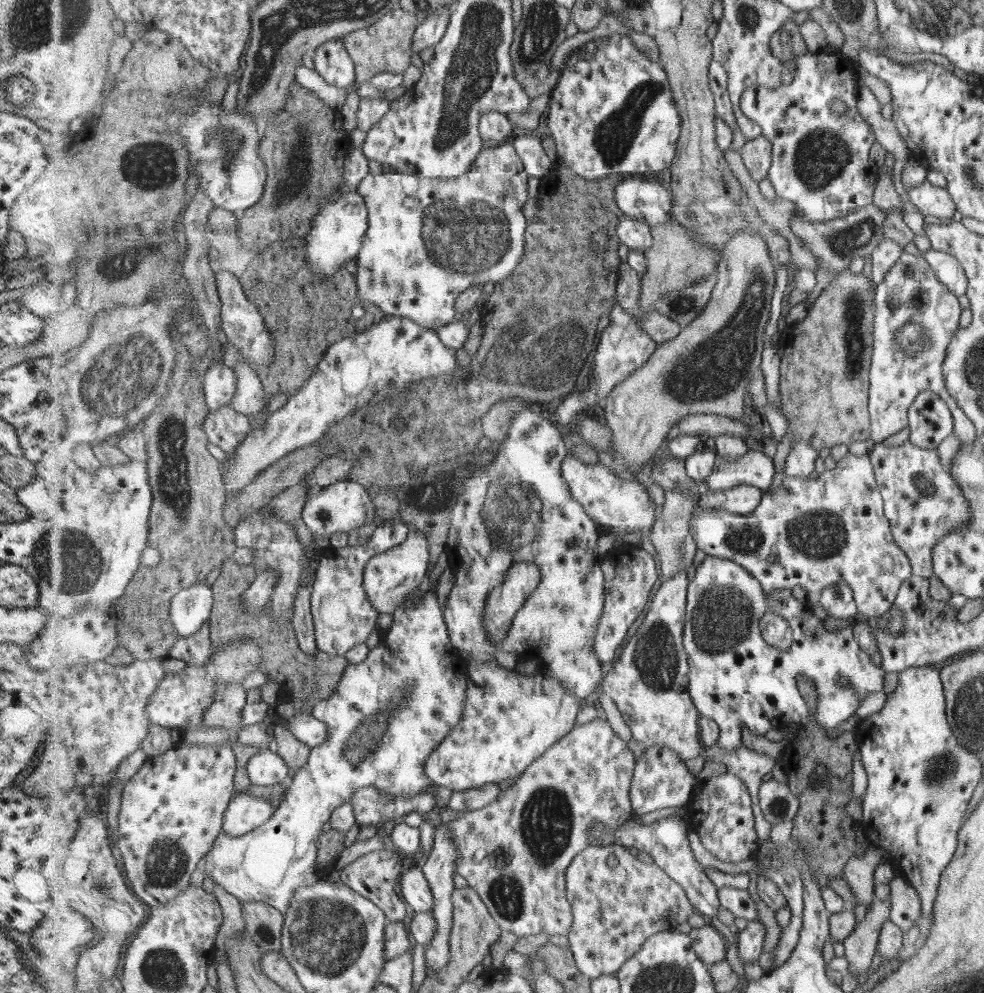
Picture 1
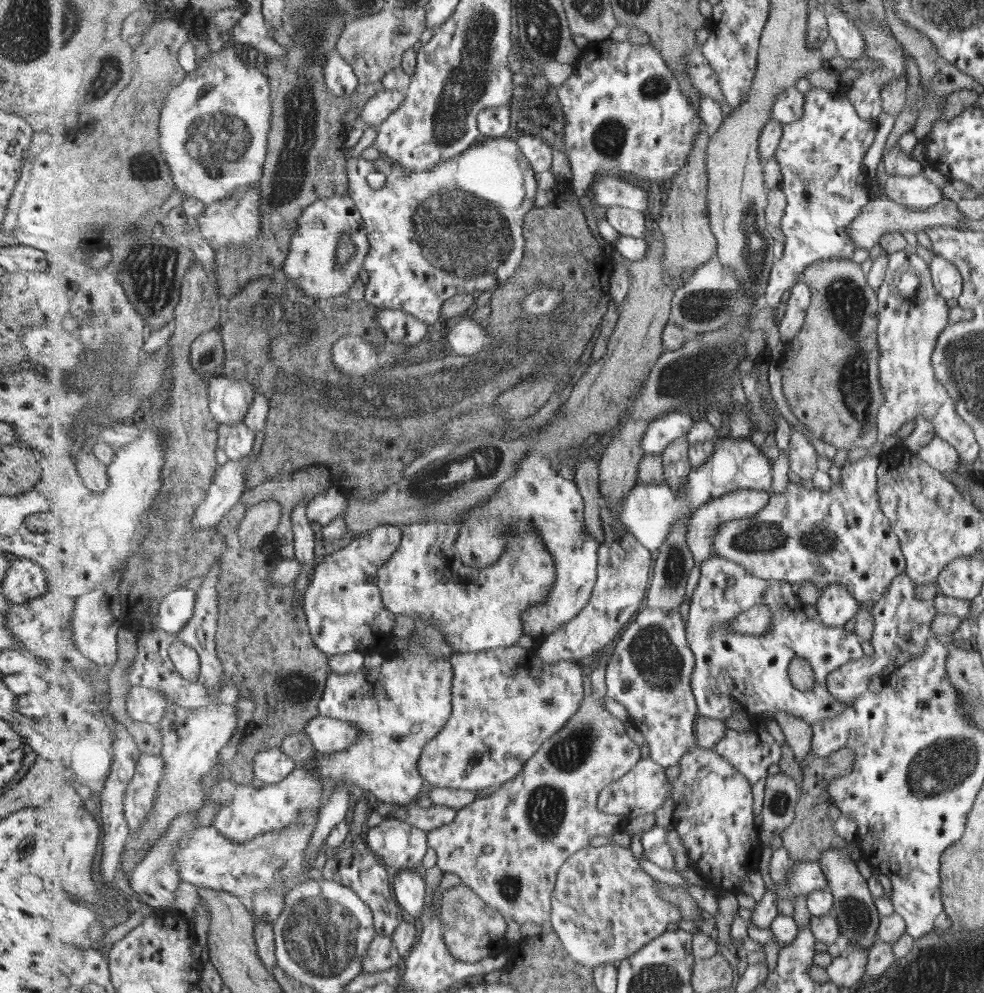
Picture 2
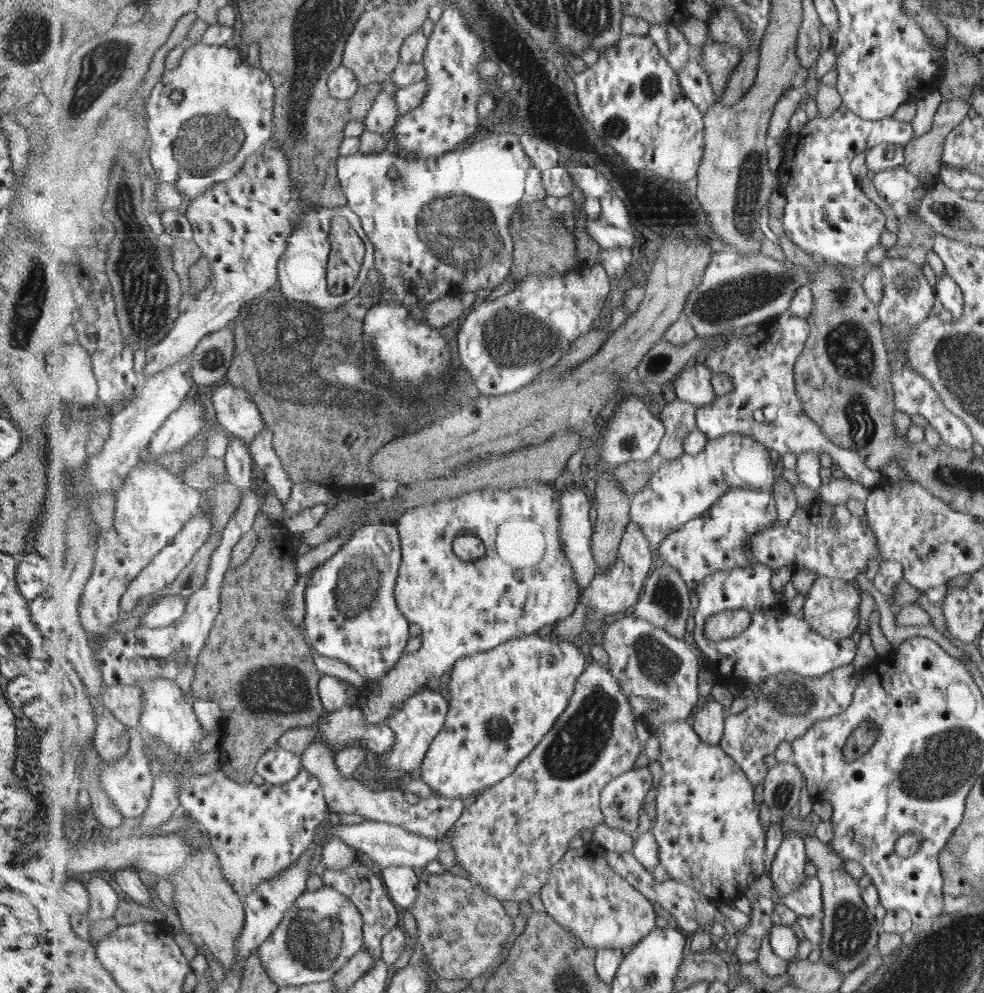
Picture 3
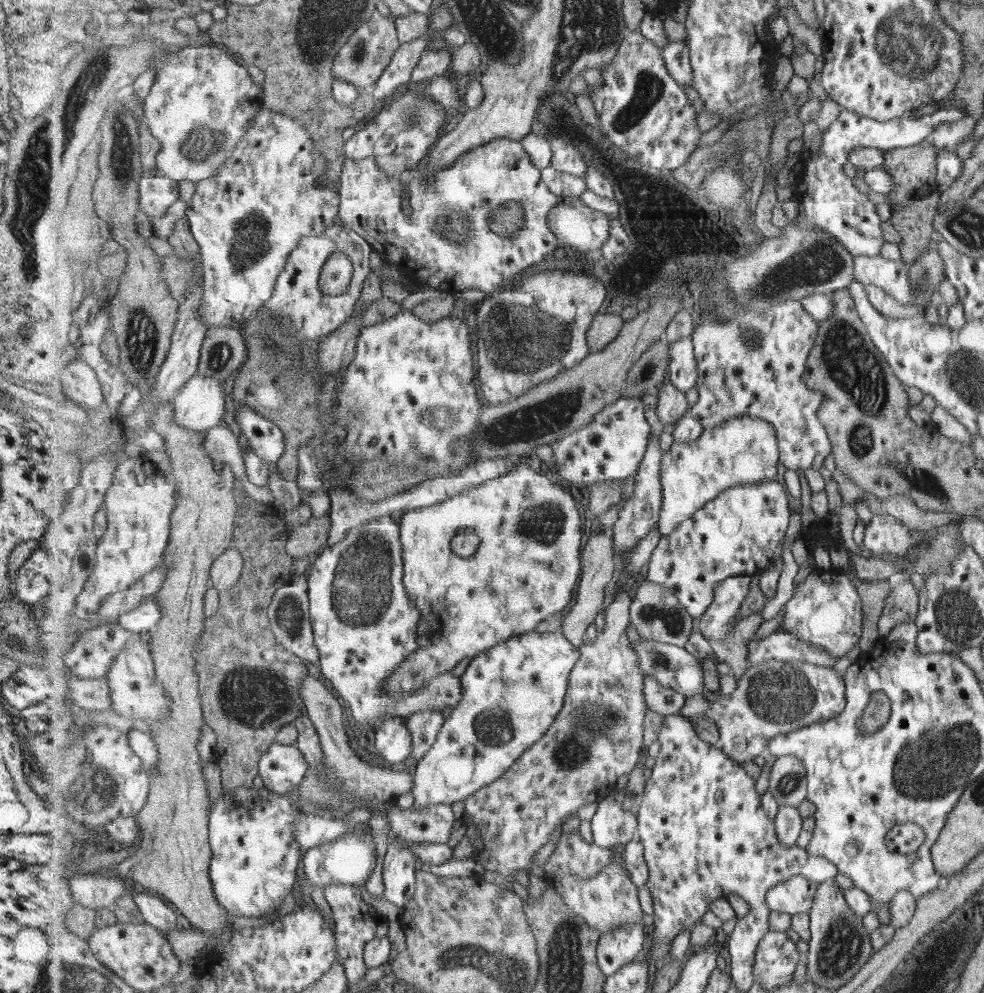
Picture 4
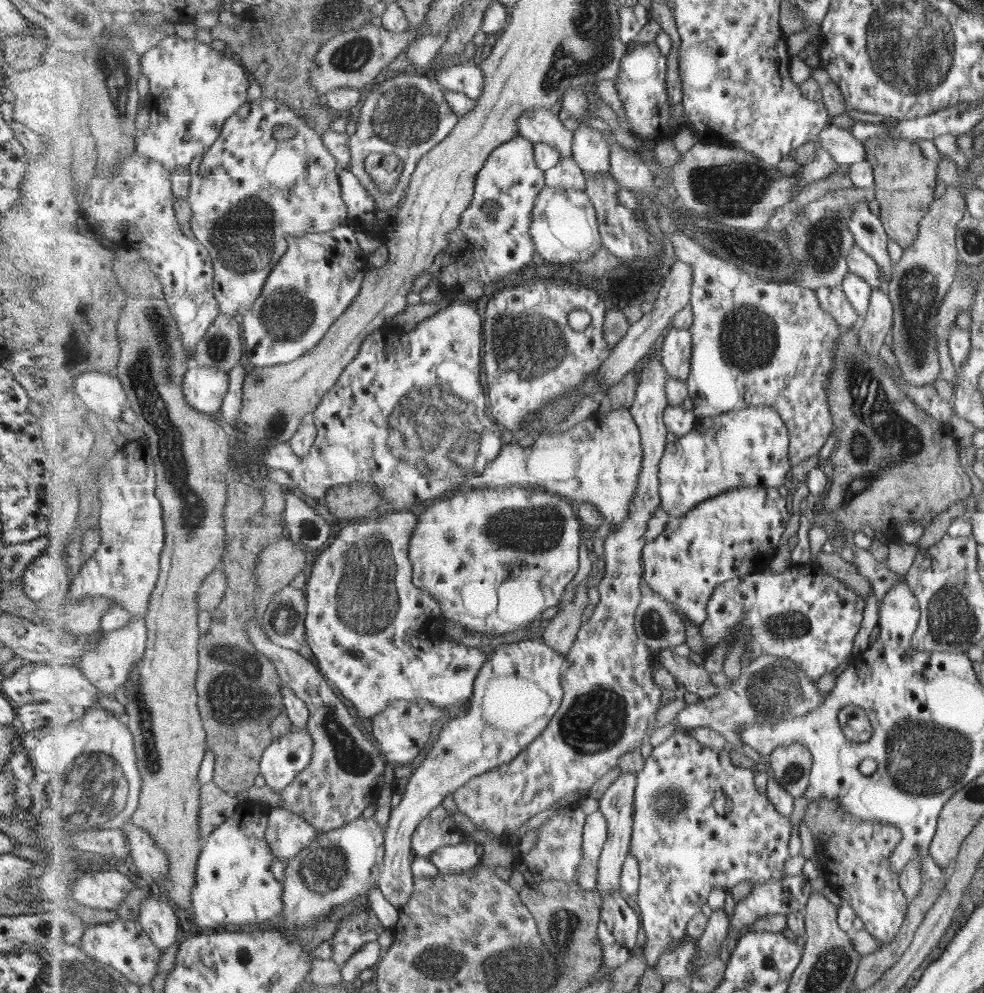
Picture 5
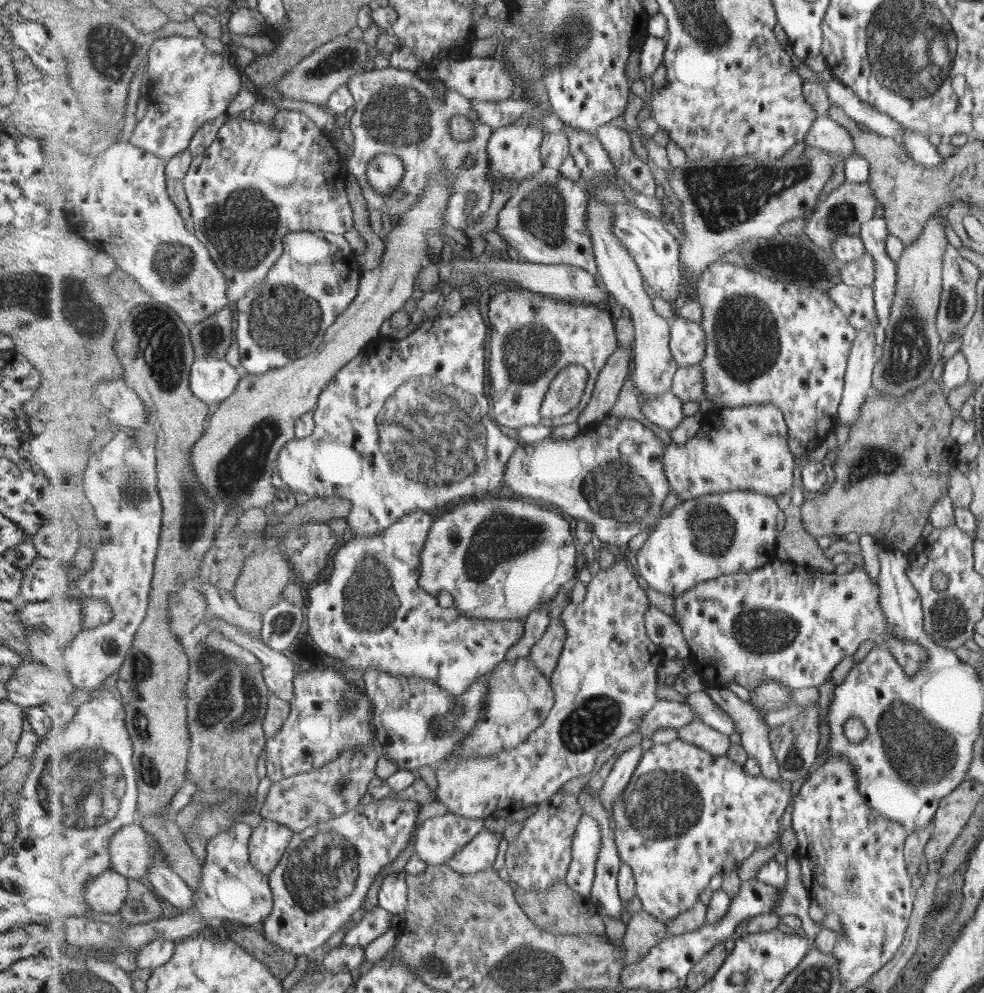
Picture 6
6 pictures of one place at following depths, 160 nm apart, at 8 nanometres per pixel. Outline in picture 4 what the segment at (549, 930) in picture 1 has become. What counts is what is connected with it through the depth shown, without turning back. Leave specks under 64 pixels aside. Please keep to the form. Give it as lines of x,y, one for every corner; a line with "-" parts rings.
623,583
615,595
614,601
605,611
604,631
598,632
595,641
586,641
580,647
582,655
570,674
566,703
543,740
525,752
501,779
481,788
465,801
466,811
461,821
467,828
466,836
474,850
472,857
484,869
500,872
511,883
515,882
517,872
527,872
533,868
537,851
551,840
553,832
563,828
561,819
577,815
585,804
603,803
617,780
623,774
629,775
639,762
643,746
643,720
649,708
638,652
627,637
627,626
632,625
630,608
634,598
631,598
629,588

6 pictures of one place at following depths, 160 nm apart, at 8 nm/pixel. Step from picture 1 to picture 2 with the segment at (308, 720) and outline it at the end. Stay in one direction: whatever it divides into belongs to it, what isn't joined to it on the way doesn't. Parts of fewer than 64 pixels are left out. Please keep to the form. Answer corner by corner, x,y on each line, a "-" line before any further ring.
316,716
304,731
313,741
317,754
347,750
362,735
354,722
345,722
329,716

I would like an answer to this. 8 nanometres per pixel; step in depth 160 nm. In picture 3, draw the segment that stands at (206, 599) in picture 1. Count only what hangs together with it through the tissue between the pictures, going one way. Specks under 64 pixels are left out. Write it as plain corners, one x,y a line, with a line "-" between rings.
163,595
151,605
142,618
142,626
149,628
169,627
185,613
188,600
179,595

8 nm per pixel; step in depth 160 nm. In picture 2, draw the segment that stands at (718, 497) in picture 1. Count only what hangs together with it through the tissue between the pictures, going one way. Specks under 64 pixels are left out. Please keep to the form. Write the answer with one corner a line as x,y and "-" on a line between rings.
739,489
719,497
718,499
711,499
710,502
703,503
692,514
688,524
688,543
691,547
691,552
694,554
695,560
703,564
707,559
716,556
714,552
714,542
716,532
721,523
730,520
746,519
758,514
770,502
771,491
760,491
755,489

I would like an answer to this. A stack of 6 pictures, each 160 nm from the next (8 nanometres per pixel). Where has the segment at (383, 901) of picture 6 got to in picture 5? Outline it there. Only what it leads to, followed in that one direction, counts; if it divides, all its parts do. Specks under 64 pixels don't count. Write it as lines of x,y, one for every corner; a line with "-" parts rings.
527,639
497,646
487,660
487,664
479,671
474,682
474,695
469,700
465,713
455,712
450,721
443,724
438,739
432,744
427,756
419,767
413,770
409,785
402,795
402,800
391,811
388,827
385,828
386,857
377,882
387,900
398,909
403,908
414,895
416,877
411,872
414,856
411,856
412,836
417,828
434,812
443,800
455,795
457,789
465,784
491,772
497,767
515,760
523,749
534,743
549,726
551,719
561,708
566,692
562,687
562,674
567,665
567,657
558,650
551,648
544,640

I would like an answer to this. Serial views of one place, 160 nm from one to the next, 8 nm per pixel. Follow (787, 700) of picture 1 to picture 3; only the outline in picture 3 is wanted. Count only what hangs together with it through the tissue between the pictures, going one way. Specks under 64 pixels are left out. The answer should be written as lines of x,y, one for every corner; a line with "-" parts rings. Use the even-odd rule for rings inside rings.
755,563
751,566
737,567
731,570
715,571
708,576
709,578
699,584
697,596
699,604
693,612
693,637
698,648
702,649
706,655
705,665
715,676
714,684
733,685
742,694
750,694
748,684
755,684
759,687
768,678
777,678
781,673
819,677
834,671
839,666
854,662
858,653
858,642
852,640
851,637
841,640
824,637
805,618
799,622
797,628
795,628
795,624
777,624
779,616
783,616
783,603
786,599
783,598
782,601
779,601
779,592
775,592
775,588
771,588
771,579
773,579
774,571
768,566
-
733,609
745,609
753,614
751,626
733,639
711,640
707,638
704,633
707,619
723,611

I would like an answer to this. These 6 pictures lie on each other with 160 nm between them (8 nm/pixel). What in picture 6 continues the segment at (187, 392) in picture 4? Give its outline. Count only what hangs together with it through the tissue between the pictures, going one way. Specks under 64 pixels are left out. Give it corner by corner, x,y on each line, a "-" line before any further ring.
196,356
190,374
190,389
207,404
220,404
229,398
243,378
242,369
234,368
226,358

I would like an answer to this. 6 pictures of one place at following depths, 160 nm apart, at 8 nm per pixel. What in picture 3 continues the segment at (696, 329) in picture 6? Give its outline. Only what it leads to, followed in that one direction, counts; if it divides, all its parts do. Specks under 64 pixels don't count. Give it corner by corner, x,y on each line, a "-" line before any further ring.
705,364
686,366
675,380
677,397
698,407
709,406
718,397
711,384
712,372

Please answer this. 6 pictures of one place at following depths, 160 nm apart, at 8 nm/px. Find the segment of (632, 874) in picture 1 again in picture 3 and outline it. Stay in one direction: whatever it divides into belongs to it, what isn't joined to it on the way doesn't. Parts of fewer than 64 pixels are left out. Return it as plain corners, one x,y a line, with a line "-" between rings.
584,844
581,848
568,850
566,856
552,868
550,880
543,887
540,898
548,915
555,917
568,931
575,932
575,936
587,948
593,948
596,952
608,948
630,951
657,929
657,912
652,901
607,862
606,852
594,844

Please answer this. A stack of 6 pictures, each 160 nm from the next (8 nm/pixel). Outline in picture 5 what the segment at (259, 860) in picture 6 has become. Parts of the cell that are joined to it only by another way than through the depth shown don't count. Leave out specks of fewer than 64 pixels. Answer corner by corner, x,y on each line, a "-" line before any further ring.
278,807
269,814
266,840
275,858
281,862
295,859
295,856
307,849
319,834
321,831
291,810

